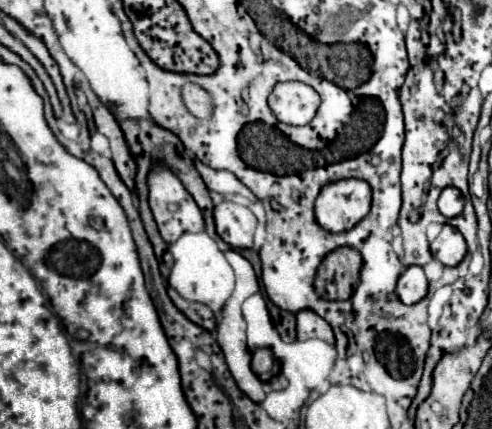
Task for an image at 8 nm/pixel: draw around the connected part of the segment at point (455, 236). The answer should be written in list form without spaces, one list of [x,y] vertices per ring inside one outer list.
[[[444,225],[440,235],[430,243],[430,251],[432,251],[434,259],[438,259],[442,265],[454,267],[466,255],[466,241],[456,227]]]

